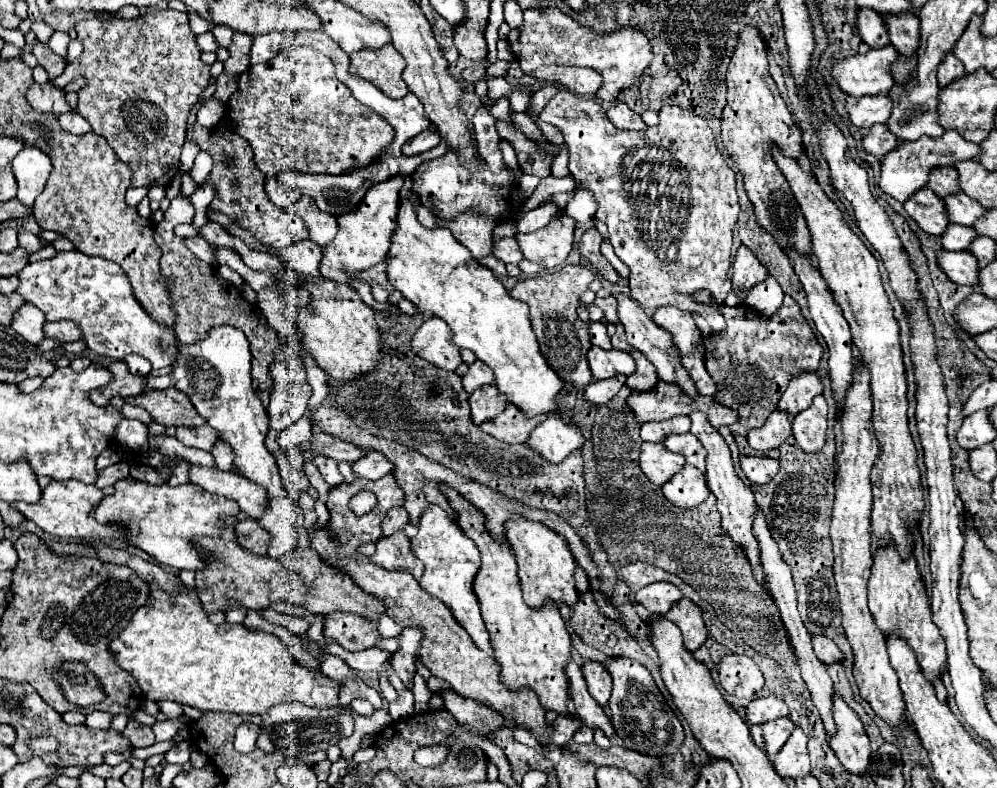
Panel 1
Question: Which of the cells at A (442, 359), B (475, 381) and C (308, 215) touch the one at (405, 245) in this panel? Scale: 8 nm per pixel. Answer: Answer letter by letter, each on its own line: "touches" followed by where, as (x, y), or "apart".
A: touches (446, 326)
B: touches (489, 367)
C: apart

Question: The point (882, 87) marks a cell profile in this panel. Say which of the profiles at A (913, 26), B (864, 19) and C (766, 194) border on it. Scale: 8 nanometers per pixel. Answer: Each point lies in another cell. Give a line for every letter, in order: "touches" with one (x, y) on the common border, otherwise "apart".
A: touches (896, 50)
B: touches (881, 47)
C: apart

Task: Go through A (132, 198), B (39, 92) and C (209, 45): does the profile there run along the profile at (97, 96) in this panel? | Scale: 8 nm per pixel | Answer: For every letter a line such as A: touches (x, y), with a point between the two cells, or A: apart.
A: touches (139, 186)
B: touches (56, 85)
C: touches (197, 44)

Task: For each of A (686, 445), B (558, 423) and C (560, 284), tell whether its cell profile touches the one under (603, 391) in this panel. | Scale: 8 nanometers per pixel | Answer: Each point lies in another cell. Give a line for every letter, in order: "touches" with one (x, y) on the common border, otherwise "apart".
A: apart
B: apart
C: touches (587, 385)

